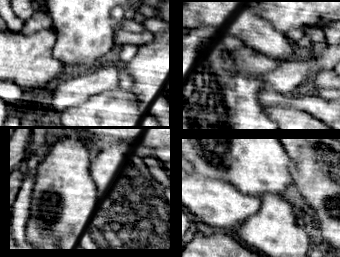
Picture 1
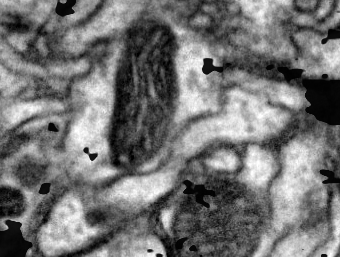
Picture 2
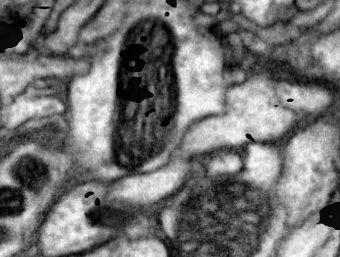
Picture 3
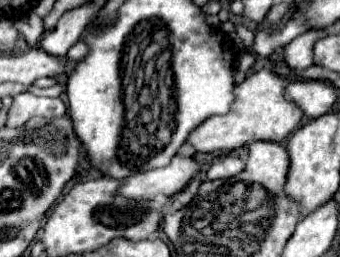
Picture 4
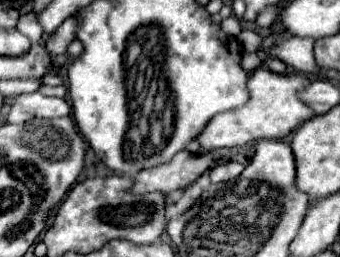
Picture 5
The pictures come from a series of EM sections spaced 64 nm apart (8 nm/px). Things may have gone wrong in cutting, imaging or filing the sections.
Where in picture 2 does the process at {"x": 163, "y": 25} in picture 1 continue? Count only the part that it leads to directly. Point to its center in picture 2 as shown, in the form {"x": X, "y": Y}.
{"x": 200, "y": 21}

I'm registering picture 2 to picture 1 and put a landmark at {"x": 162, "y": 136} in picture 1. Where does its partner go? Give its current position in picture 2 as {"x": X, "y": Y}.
{"x": 176, "y": 150}

